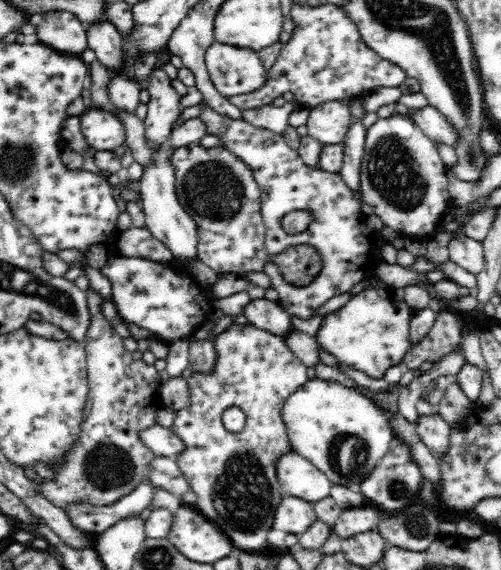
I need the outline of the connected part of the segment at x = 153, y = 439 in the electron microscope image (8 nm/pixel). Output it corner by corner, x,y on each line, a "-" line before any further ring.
159,424
145,429
141,433
141,438
155,454
165,457
177,458
177,455
181,455
187,449
187,444
177,433
169,427
161,427

